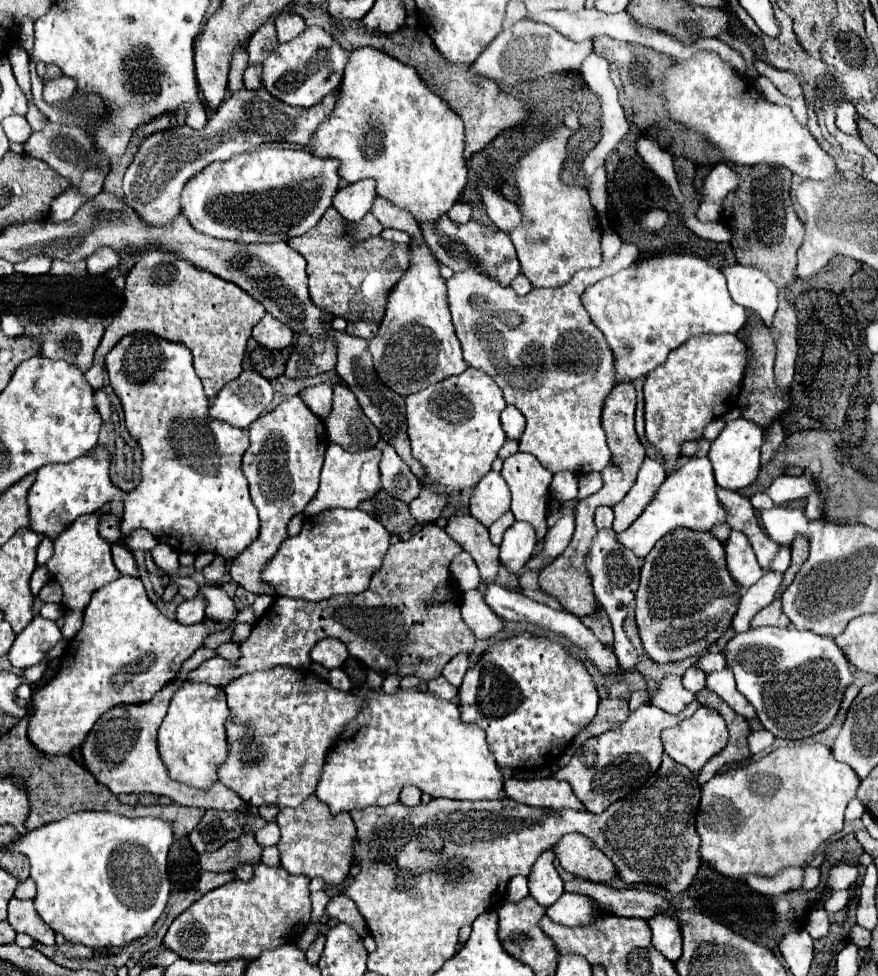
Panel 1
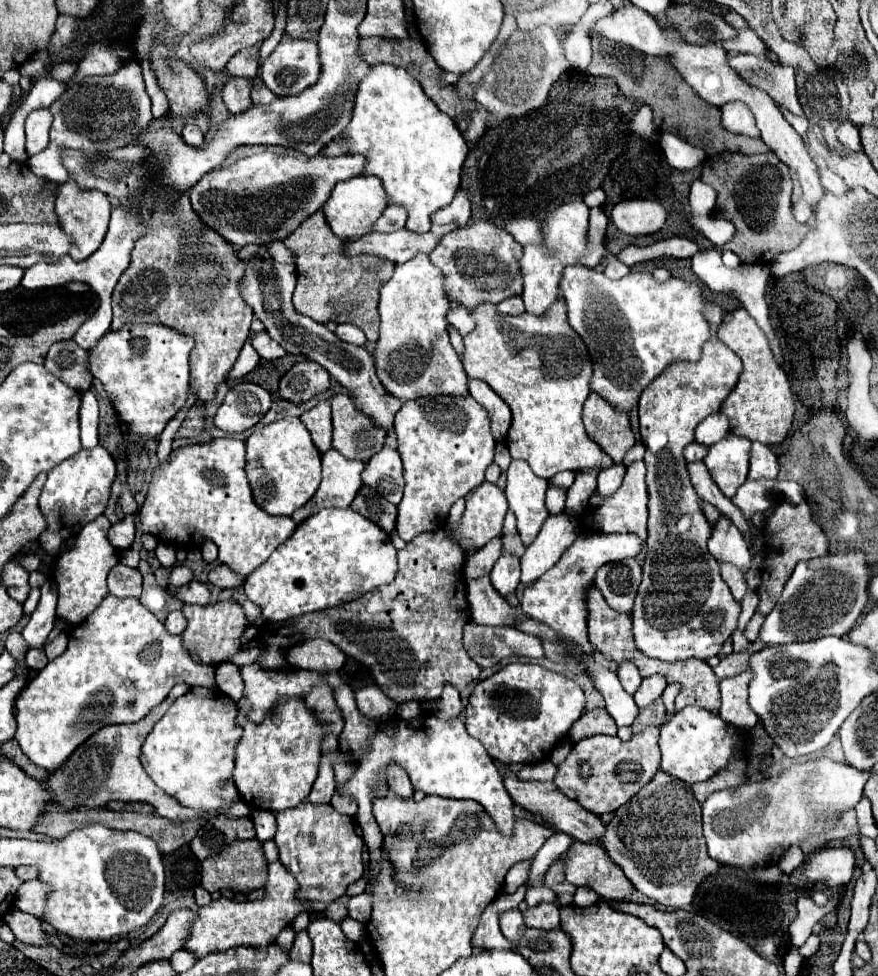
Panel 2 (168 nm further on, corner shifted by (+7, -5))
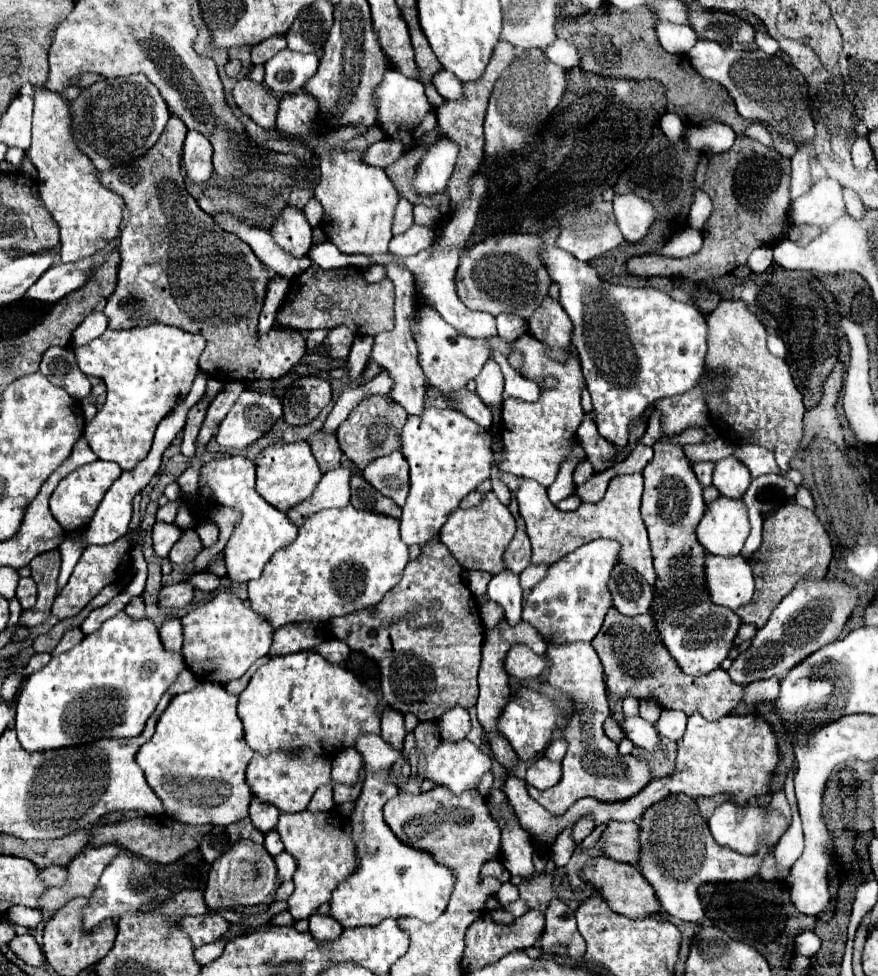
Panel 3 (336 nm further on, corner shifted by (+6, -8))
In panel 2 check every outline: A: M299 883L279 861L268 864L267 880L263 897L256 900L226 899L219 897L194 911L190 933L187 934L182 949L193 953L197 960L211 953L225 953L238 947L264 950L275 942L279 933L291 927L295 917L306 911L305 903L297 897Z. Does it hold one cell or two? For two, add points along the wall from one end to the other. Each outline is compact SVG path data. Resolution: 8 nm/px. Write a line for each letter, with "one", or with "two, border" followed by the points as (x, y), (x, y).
A: one

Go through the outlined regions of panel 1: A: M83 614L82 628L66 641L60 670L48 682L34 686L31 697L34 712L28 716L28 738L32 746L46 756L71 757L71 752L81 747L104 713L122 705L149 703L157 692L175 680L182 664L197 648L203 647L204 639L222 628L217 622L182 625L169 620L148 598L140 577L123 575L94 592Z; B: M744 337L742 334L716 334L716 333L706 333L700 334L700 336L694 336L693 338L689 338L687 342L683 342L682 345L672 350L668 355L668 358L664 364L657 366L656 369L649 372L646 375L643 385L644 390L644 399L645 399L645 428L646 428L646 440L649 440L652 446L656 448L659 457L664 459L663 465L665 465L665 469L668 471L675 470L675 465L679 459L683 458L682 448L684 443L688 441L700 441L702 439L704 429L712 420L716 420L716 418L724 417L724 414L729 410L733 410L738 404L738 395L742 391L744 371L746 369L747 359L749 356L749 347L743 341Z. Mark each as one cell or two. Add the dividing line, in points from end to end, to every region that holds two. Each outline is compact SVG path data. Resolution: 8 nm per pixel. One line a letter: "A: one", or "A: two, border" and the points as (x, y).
A: one
B: one

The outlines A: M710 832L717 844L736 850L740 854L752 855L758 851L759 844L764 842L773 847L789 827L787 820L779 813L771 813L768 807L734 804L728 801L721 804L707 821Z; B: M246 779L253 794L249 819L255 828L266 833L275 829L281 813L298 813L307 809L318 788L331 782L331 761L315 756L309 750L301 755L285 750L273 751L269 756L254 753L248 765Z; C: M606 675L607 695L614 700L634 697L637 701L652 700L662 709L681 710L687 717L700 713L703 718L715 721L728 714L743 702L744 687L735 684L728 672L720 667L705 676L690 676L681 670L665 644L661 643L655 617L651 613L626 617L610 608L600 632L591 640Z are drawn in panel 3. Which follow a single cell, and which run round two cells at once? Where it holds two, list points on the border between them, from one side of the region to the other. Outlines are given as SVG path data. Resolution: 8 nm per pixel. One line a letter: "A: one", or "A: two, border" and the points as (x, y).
A: one
B: two, border (253, 796), (255, 795), (271, 803), (281, 812)
C: one

